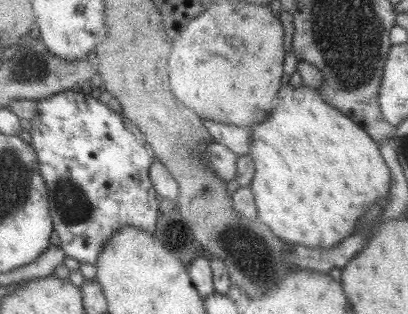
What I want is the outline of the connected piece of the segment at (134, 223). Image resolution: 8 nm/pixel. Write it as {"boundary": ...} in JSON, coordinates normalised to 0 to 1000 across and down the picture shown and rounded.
{"boundary":[[[159,287],[88,318],[88,363],[71,379],[74,462],[88,481],[91,538],[110,586],[118,688],[132,742],[147,758],[145,790],[191,838],[235,844],[257,771],[309,717],[377,742],[390,643],[373,592],[363,538],[377,484],[348,420],[297,357],[275,354],[235,312]]]}

